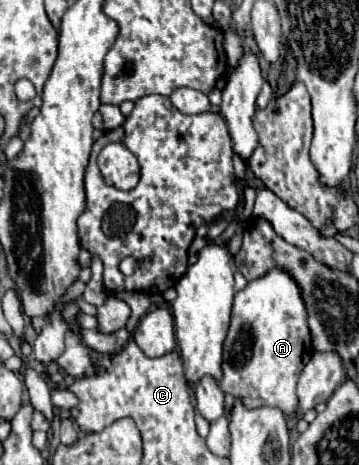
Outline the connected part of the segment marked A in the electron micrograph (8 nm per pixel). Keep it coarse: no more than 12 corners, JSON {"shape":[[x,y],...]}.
{"shape":[[283,267],[235,293],[219,387],[297,411],[313,345]]}

